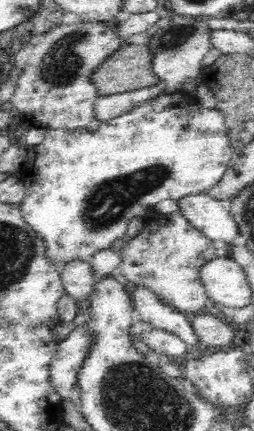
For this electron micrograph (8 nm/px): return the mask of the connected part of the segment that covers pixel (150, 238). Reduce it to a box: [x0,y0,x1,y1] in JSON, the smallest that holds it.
[118,209,216,313]

